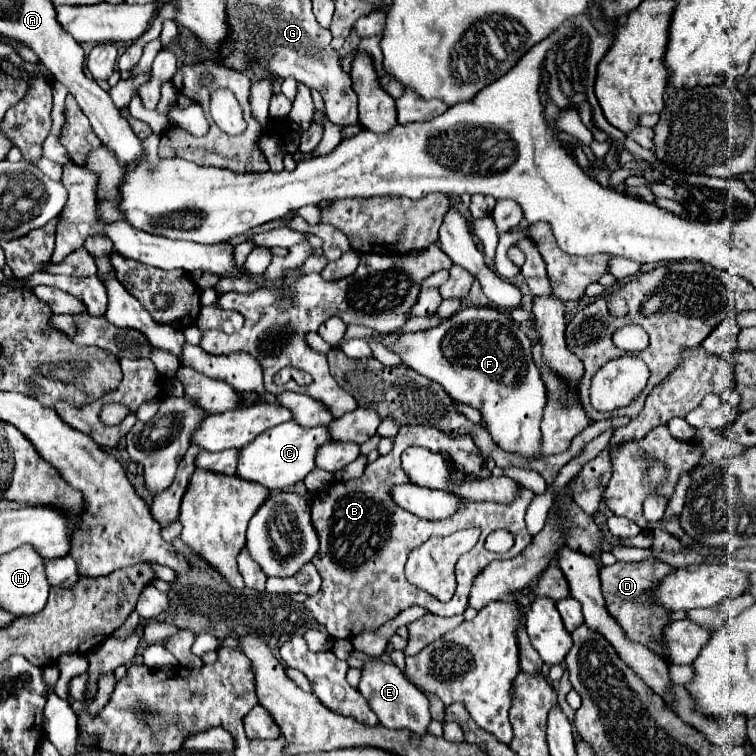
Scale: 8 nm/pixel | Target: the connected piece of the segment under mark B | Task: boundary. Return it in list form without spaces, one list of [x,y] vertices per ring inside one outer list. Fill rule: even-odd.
[[[403,426],[395,438],[395,446],[387,456],[379,456],[375,462],[367,464],[361,478],[335,482],[321,494],[315,494],[311,500],[311,522],[319,536],[319,550],[313,556],[313,564],[323,578],[321,590],[309,596],[303,606],[311,612],[311,616],[327,628],[331,638],[355,638],[363,630],[377,630],[387,620],[399,616],[409,606],[421,606],[437,616],[455,616],[463,614],[469,606],[469,592],[475,576],[497,558],[513,558],[527,548],[531,542],[529,532],[525,528],[525,510],[533,500],[533,492],[523,488],[519,492],[519,500],[511,504],[495,504],[495,502],[471,502],[467,498],[461,500],[455,516],[445,518],[441,522],[427,522],[419,516],[409,514],[407,510],[393,504],[389,490],[397,484],[409,482],[407,474],[401,468],[401,452],[409,446],[425,446],[432,452],[438,452],[445,461],[453,482],[464,482],[485,479],[491,476],[494,461],[491,457],[481,456],[479,448],[473,444],[471,436],[451,438],[437,428],[427,426]],[[477,526],[481,528],[481,538],[469,554],[463,554],[455,565],[457,587],[453,600],[439,602],[435,596],[425,590],[413,586],[405,578],[405,562],[413,548],[421,546],[431,536],[453,534],[457,530]],[[497,528],[505,528],[515,536],[515,546],[505,554],[493,554],[485,550],[485,538]]]

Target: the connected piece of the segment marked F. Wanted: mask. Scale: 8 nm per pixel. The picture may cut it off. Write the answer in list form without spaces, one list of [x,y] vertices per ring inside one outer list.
[[[487,306],[463,308],[435,328],[413,332],[413,334],[387,336],[379,340],[391,350],[395,350],[397,354],[401,354],[401,360],[409,364],[415,372],[427,376],[429,380],[439,382],[455,402],[463,402],[477,408],[483,414],[485,428],[489,430],[493,442],[499,448],[511,454],[525,456],[529,460],[541,458],[539,426],[543,420],[543,408],[547,406],[547,390],[543,388],[541,372],[531,356],[531,340],[527,338],[527,334],[521,334],[519,326],[507,314]]]

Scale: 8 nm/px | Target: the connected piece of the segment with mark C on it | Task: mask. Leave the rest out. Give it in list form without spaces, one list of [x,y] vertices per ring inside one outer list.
[[[293,420],[283,422],[263,432],[263,436],[257,436],[255,440],[251,440],[247,448],[241,448],[237,476],[247,482],[257,482],[269,490],[285,490],[287,486],[303,480],[315,468],[315,452],[323,442],[329,442],[329,440],[331,438],[325,426],[303,428]]]

